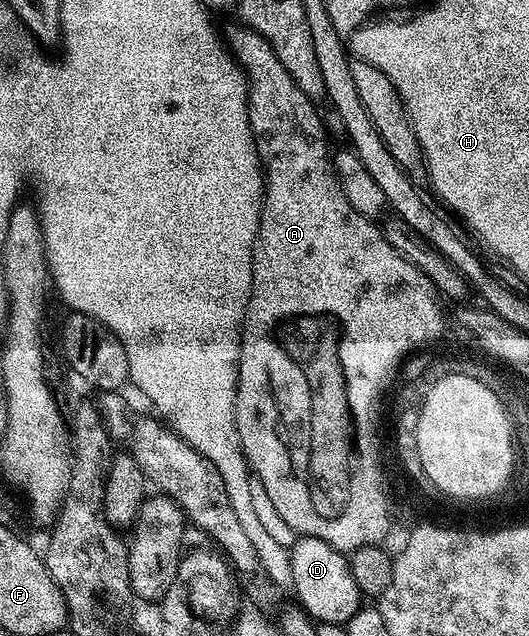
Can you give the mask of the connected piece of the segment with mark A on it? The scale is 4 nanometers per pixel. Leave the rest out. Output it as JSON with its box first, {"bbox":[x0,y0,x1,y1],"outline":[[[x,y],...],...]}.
{"bbox":[225,25,441,553],"outline":[[[231,25],[228,31],[225,31],[225,43],[229,48],[232,55],[239,61],[239,66],[243,69],[243,74],[247,77],[249,84],[247,89],[247,112],[249,113],[249,121],[251,122],[251,132],[255,138],[255,148],[259,154],[260,160],[263,165],[263,173],[265,176],[265,186],[263,189],[263,208],[259,214],[259,228],[257,229],[257,237],[255,238],[255,250],[251,253],[251,300],[247,303],[247,312],[243,318],[243,326],[241,328],[241,342],[239,345],[239,381],[235,384],[235,427],[239,430],[239,447],[242,454],[245,456],[250,470],[261,481],[261,485],[265,485],[265,493],[269,493],[270,499],[273,501],[273,506],[277,508],[277,513],[281,513],[281,518],[289,524],[289,529],[293,529],[296,536],[302,537],[308,535],[314,539],[320,539],[325,541],[329,545],[333,545],[333,549],[344,553],[350,553],[361,549],[365,545],[379,545],[382,544],[385,537],[385,529],[388,528],[387,515],[383,515],[383,495],[379,495],[379,483],[375,483],[375,463],[371,463],[371,439],[367,439],[367,427],[361,427],[361,421],[359,417],[355,415],[355,411],[351,409],[351,401],[355,405],[355,409],[363,409],[365,403],[369,403],[371,399],[371,377],[375,377],[373,371],[377,371],[377,375],[384,379],[389,380],[392,375],[392,368],[395,366],[395,362],[398,356],[401,356],[403,349],[407,347],[407,337],[405,337],[405,317],[421,317],[423,315],[423,305],[427,303],[433,303],[433,299],[441,299],[438,291],[435,290],[435,286],[429,281],[429,277],[425,277],[425,273],[421,273],[421,269],[417,269],[407,258],[401,254],[397,249],[393,249],[393,245],[389,245],[389,241],[383,236],[380,224],[364,217],[361,213],[357,213],[357,209],[353,209],[353,205],[349,205],[349,201],[345,197],[345,193],[341,189],[339,184],[339,177],[335,174],[335,168],[332,160],[329,158],[329,151],[327,155],[327,144],[329,144],[329,138],[326,132],[323,130],[323,120],[316,113],[316,104],[309,97],[305,97],[305,93],[301,93],[301,89],[291,80],[289,73],[285,69],[285,65],[281,65],[281,61],[277,57],[277,53],[273,53],[273,49],[261,36],[256,34],[255,31],[242,25]]]}

